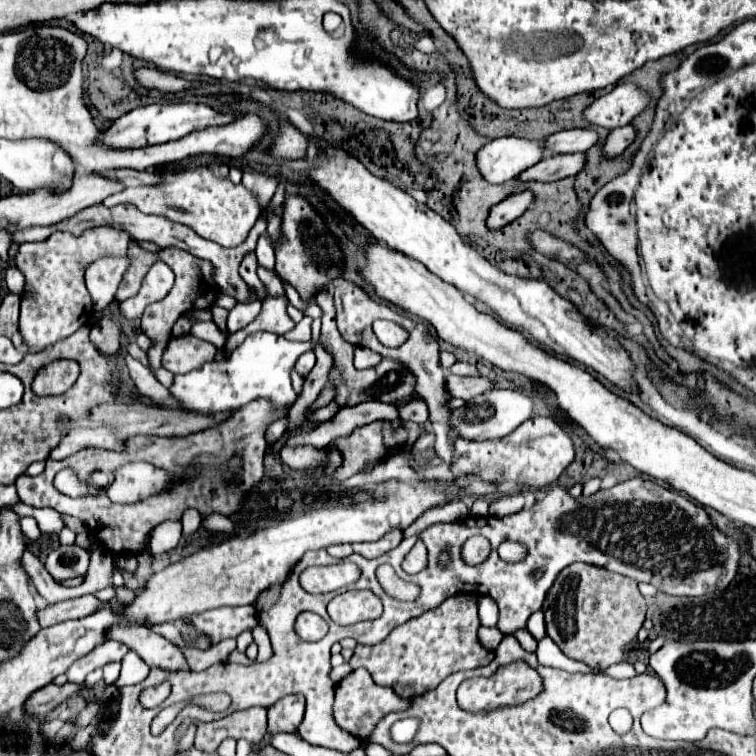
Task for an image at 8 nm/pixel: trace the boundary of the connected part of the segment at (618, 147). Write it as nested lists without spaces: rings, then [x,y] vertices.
[[[630,124],[622,126],[622,128],[614,128],[608,134],[608,138],[606,138],[604,146],[602,146],[604,158],[616,158],[616,156],[620,156],[626,150],[626,146],[634,140],[634,136],[636,136],[636,132],[634,132],[634,128]]]

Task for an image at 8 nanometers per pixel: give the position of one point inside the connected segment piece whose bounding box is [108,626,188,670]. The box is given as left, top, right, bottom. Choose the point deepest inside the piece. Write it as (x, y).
(157, 652)

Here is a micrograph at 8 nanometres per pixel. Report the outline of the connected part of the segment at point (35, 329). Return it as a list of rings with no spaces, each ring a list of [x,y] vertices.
[[[90,228],[82,236],[56,232],[44,242],[24,242],[16,256],[16,266],[24,274],[20,304],[20,334],[30,352],[38,352],[70,334],[92,318],[92,300],[84,286],[84,272],[92,260],[102,256],[122,257],[134,238],[116,228]]]

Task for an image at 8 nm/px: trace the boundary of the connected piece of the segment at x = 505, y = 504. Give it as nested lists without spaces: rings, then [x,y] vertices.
[[[512,494],[512,496],[504,496],[496,502],[490,504],[490,514],[496,516],[496,518],[502,518],[502,516],[510,516],[510,514],[516,514],[524,508],[524,496],[522,494]]]

